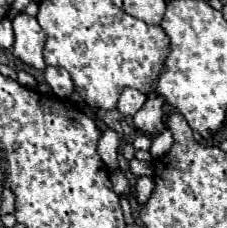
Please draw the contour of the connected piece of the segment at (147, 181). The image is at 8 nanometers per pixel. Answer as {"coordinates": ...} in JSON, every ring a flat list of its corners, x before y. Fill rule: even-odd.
{"coordinates":[[139,177,137,185,135,185,135,197,137,197,137,201,147,201,147,197,151,195,151,189,153,189,151,177]]}

